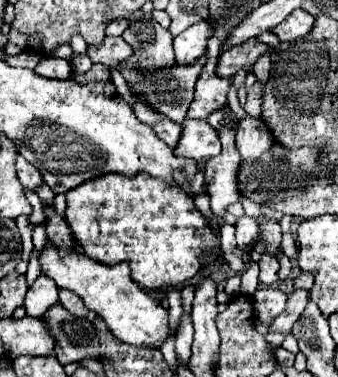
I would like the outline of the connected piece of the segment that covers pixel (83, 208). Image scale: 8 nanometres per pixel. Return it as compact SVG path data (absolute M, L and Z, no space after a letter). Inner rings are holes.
M111 173L85 181L83 185L67 191L65 219L73 231L73 237L77 239L77 245L87 253L87 257L103 265L129 263L131 279L143 289L177 287L193 279L203 267L207 267L207 259L221 251L217 235L213 235L209 221L197 211L193 199L181 187L171 187L169 183L149 177L147 173L139 173L137 177Z

